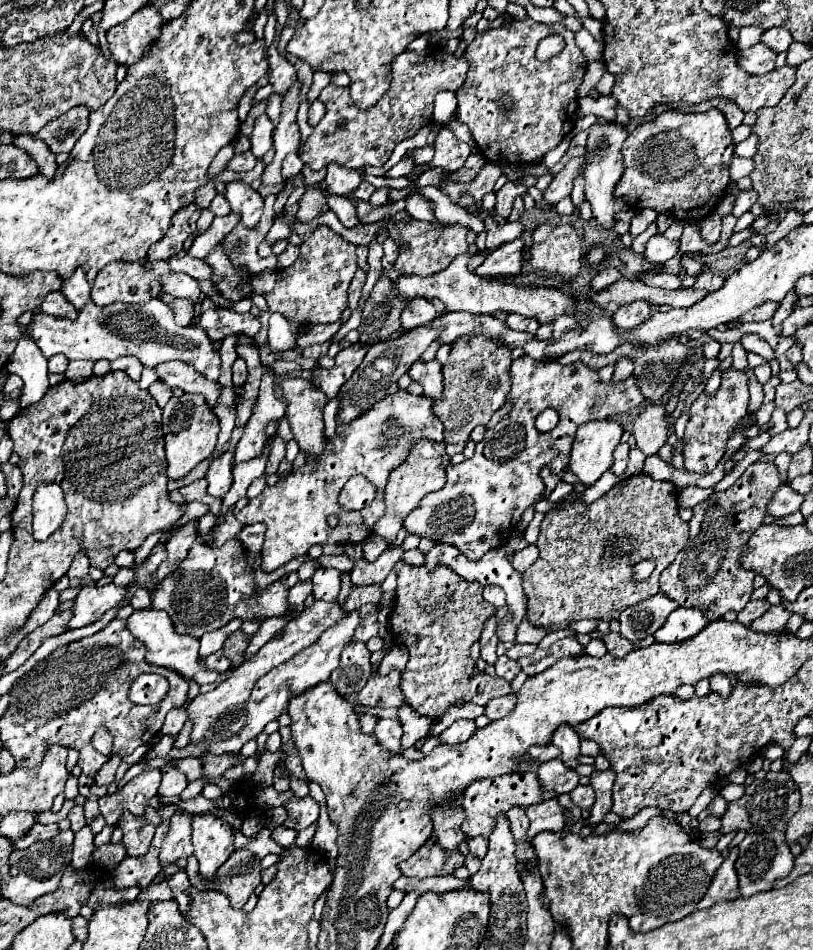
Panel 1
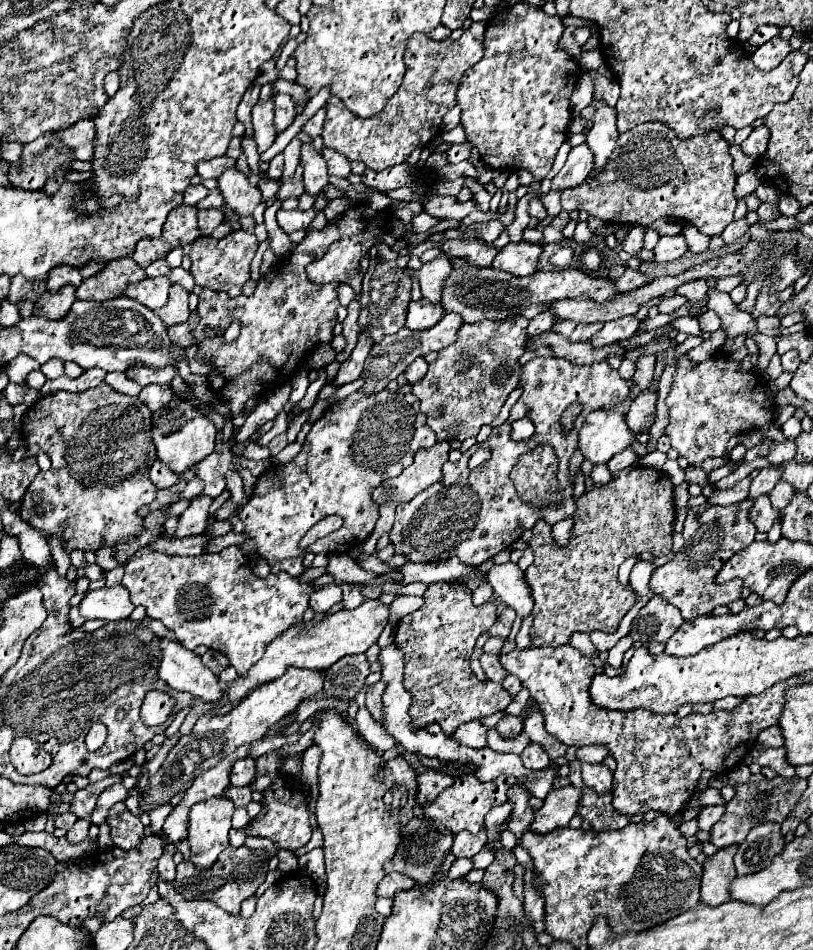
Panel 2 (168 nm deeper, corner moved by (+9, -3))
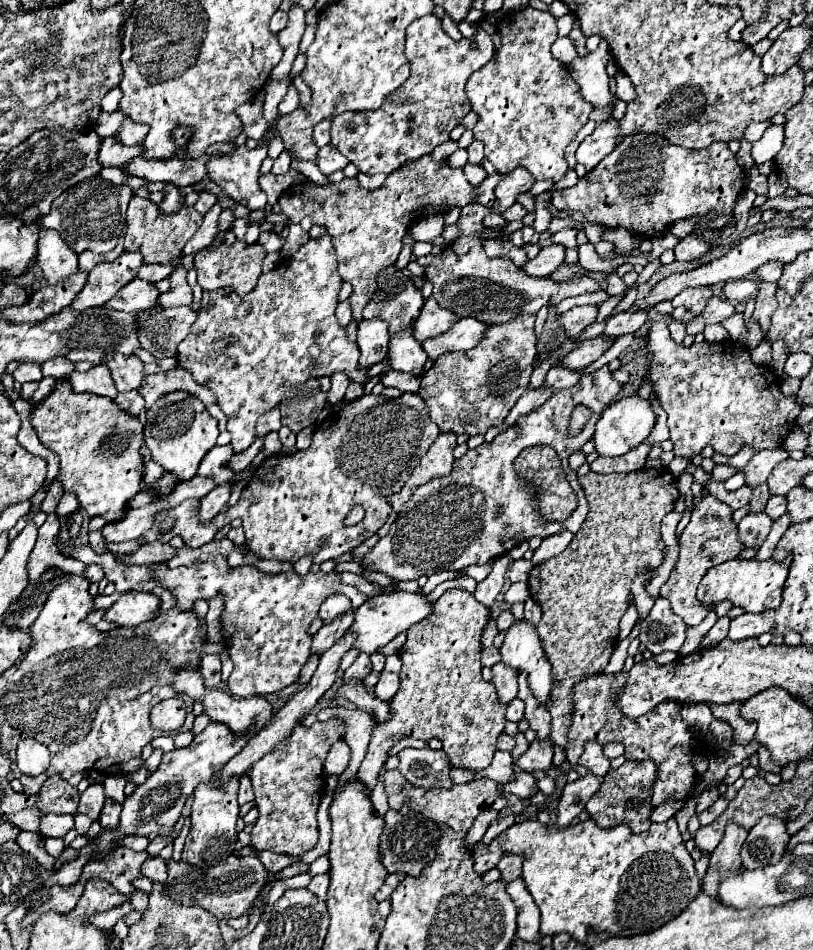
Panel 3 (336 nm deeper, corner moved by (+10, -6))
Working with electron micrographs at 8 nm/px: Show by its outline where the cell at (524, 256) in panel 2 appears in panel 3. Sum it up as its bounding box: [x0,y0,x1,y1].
[524,244,566,276]

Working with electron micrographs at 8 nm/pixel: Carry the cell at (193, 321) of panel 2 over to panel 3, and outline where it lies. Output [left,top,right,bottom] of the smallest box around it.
[136,304,197,358]

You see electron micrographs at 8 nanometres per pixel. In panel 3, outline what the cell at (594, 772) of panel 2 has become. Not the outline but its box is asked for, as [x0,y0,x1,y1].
[578,742,610,776]

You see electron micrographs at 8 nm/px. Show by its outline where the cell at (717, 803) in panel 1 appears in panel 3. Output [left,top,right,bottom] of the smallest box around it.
[698,794,728,824]

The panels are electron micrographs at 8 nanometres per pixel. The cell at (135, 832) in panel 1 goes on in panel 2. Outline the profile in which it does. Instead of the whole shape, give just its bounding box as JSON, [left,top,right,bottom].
[107,803,143,851]

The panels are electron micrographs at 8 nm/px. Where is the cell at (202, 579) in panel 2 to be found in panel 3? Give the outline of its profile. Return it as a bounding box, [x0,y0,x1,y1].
[54,536,368,696]

